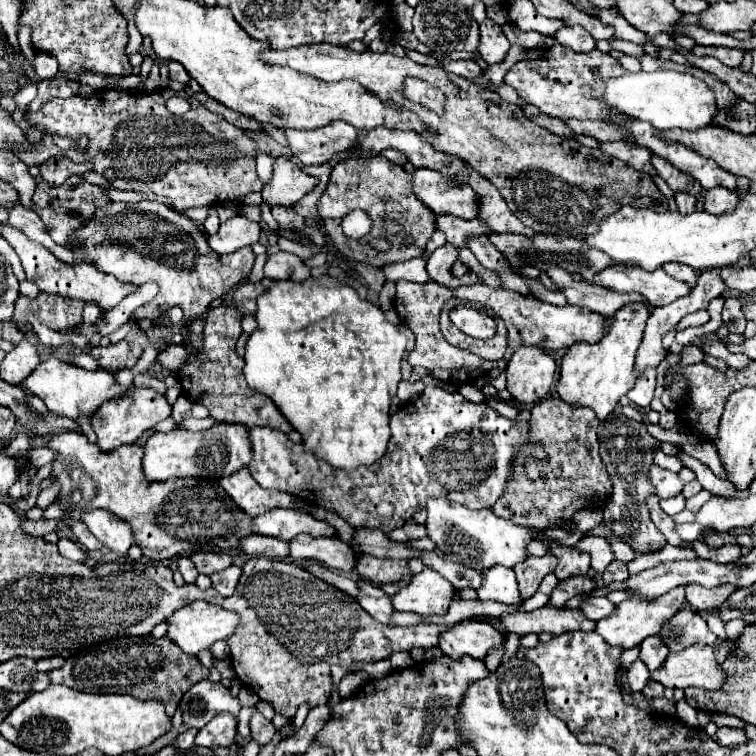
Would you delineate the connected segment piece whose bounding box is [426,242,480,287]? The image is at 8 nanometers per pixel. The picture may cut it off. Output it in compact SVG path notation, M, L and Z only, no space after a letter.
M447 242L442 247L436 249L426 264L430 278L448 287L460 287L460 285L480 283L480 279L476 279L476 275L470 275L470 273L460 278L454 277L451 274L451 267L457 260L457 257L458 251L451 243Z

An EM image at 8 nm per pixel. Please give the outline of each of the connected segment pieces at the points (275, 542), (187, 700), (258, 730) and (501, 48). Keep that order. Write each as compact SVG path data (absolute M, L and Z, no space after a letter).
M250 535L242 539L240 551L246 555L266 555L266 557L284 559L288 557L288 543L284 543L282 539L272 539L264 535Z
M200 681L192 685L184 693L180 707L184 713L184 725L196 729L204 727L210 719L214 719L222 711L228 711L238 721L238 711L242 709L238 697L232 697L228 687L210 681Z
M262 713L252 715L250 729L252 729L252 739L256 739L258 745L268 745L276 733L276 727L272 725L272 721L266 719Z
M486 19L480 25L480 45L478 45L480 57L488 65L502 63L506 59L508 49L510 49L510 43L508 43L506 35L502 33L500 25L496 25L492 19Z

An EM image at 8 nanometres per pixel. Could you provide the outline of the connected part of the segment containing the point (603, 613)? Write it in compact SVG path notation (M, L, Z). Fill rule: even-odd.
M590 597L580 605L580 611L584 611L584 615L588 615L588 619L592 621L600 621L608 615L612 615L616 609L616 605L612 601L608 601L606 597Z

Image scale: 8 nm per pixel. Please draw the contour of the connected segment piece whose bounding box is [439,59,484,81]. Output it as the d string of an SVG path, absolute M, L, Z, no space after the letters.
M439 59L442 63L442 66L448 72L454 73L456 75L462 75L462 77L466 77L466 79L472 79L472 81L476 81L482 73L484 73L484 69L478 65L478 63L474 63L474 61L454 61L454 60L444 60Z

